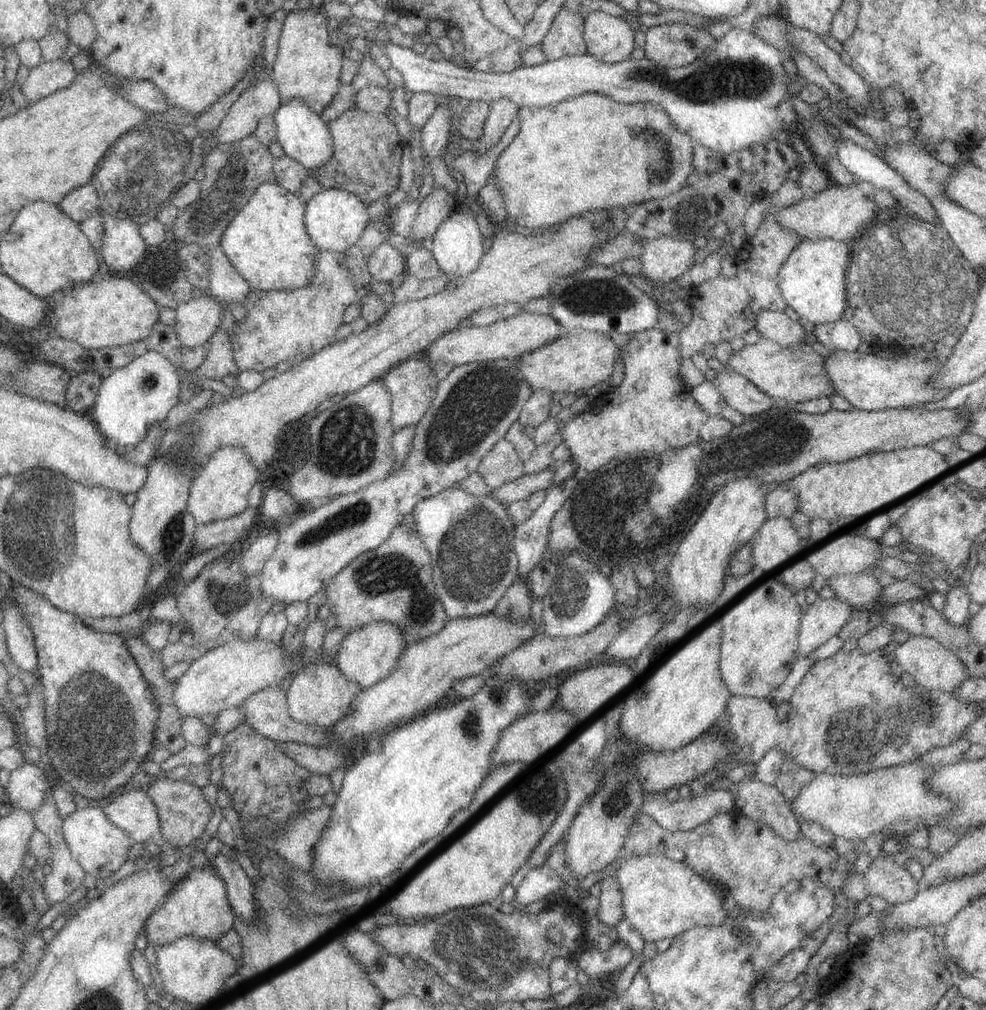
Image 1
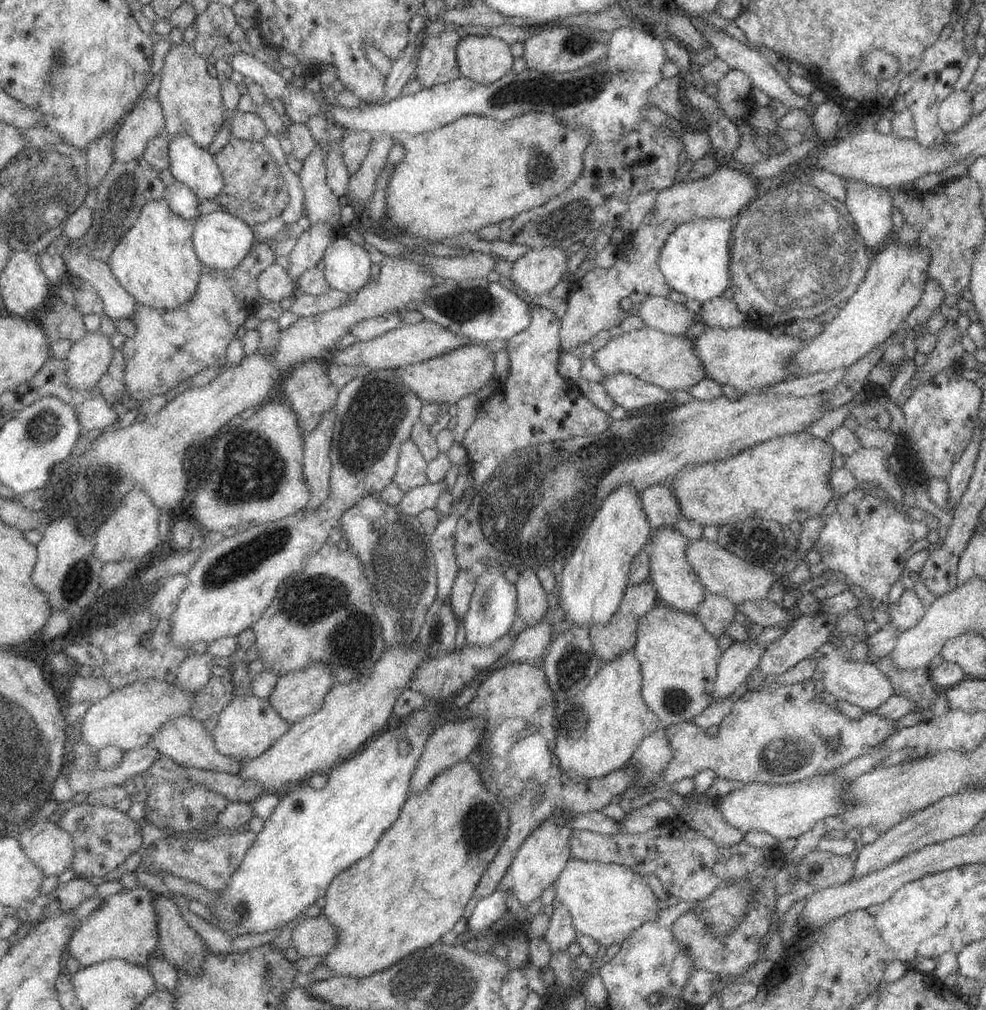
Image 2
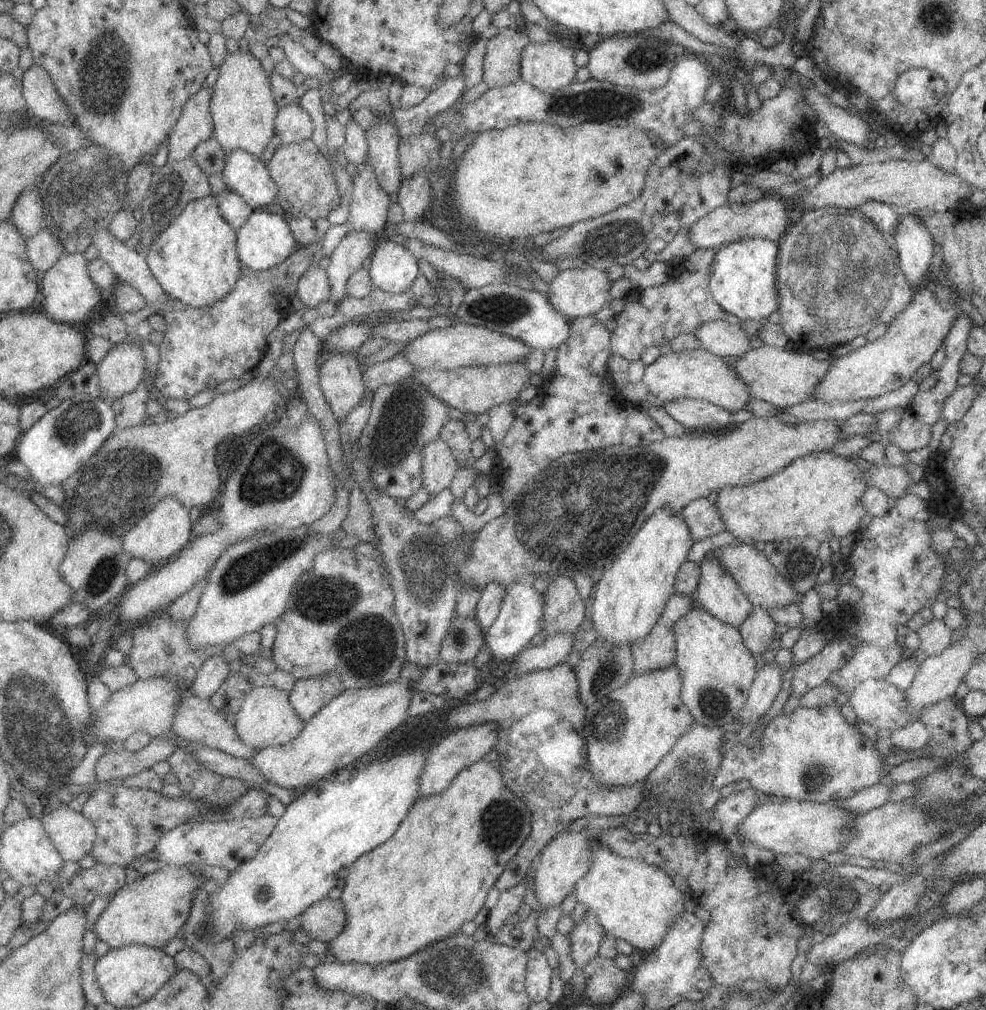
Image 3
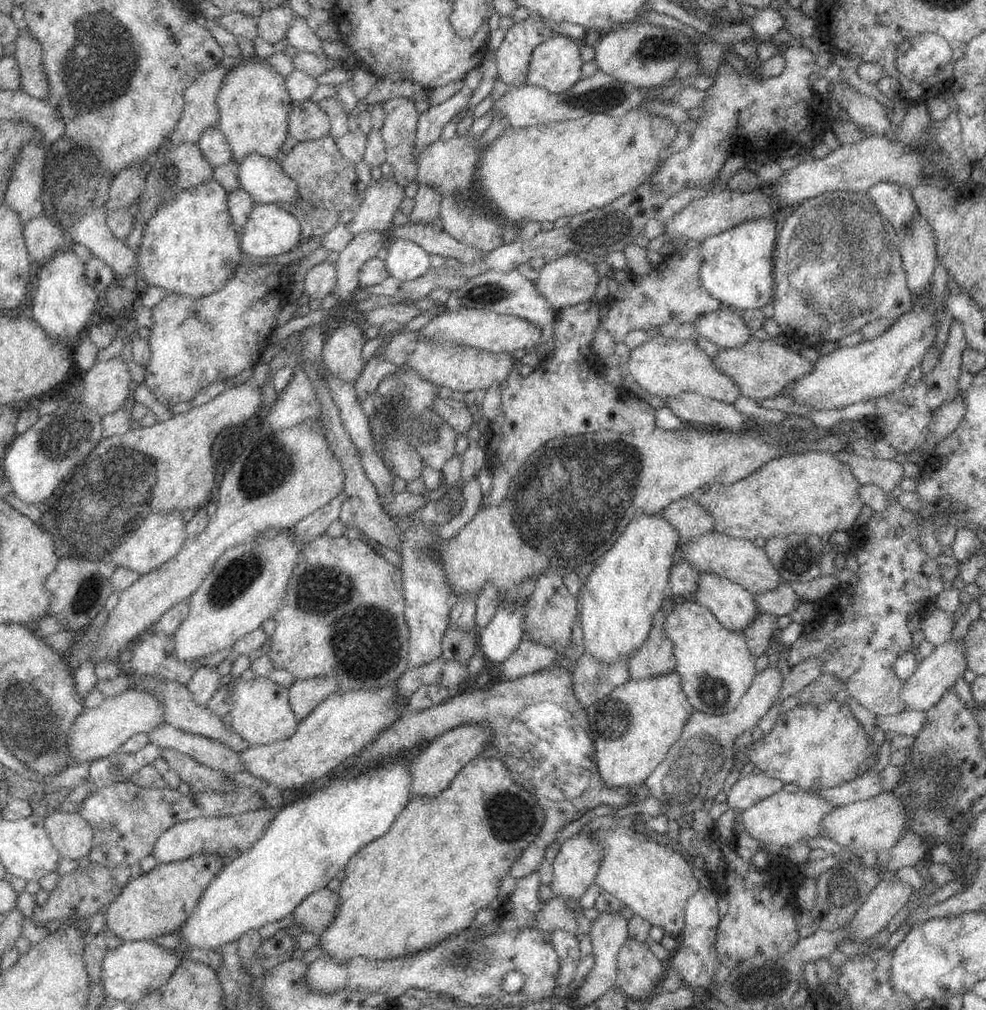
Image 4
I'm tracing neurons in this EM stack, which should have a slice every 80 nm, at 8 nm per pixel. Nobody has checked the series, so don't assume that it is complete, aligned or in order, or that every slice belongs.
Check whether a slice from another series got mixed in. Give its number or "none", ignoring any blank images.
none

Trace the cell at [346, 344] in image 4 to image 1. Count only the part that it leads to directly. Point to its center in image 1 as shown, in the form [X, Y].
[413, 384]

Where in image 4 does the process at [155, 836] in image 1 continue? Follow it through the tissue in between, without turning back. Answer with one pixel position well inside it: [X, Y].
[73, 834]

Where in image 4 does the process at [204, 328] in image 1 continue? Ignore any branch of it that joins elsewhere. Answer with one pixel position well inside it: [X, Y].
[107, 388]

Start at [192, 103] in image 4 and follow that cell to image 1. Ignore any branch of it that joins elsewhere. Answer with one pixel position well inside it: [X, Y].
[241, 121]

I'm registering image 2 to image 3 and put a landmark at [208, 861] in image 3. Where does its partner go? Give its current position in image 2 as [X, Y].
[182, 875]

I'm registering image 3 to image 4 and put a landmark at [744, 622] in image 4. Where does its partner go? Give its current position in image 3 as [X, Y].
[742, 628]

